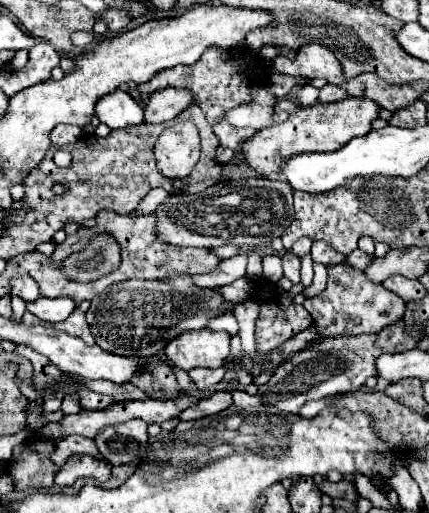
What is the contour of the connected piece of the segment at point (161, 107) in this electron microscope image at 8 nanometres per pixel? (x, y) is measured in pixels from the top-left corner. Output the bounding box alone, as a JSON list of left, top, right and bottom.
[145,88,193,124]

